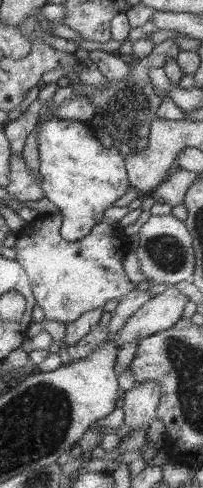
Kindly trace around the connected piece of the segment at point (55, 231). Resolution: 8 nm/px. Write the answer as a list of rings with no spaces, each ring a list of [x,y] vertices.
[[[49,214],[43,221],[34,221],[25,227],[23,235],[17,235],[16,258],[29,277],[34,299],[43,308],[45,321],[72,323],[83,313],[103,307],[108,301],[121,301],[131,289],[144,290],[147,283],[134,285],[128,279],[123,257],[130,245],[121,228],[99,222],[89,235],[78,240],[61,237],[62,215]]]

